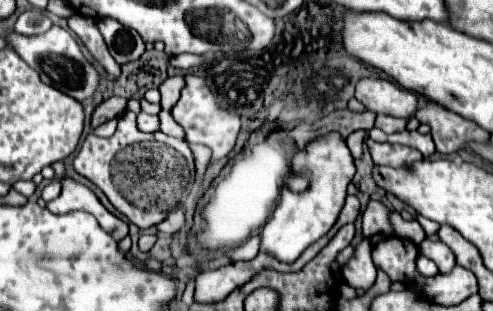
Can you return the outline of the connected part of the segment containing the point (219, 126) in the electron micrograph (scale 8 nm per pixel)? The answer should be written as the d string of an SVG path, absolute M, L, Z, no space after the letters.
M195 74L185 76L185 88L181 92L179 102L171 108L171 114L175 122L185 130L187 142L195 142L195 144L203 144L211 148L211 162L225 158L233 150L237 134L241 130L241 118L237 114L223 110L217 104L217 98L213 96L211 88L205 84L205 78L195 76Z

